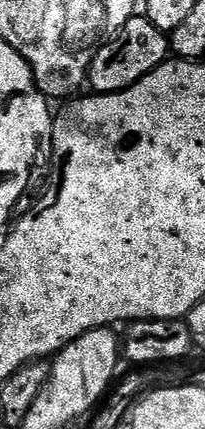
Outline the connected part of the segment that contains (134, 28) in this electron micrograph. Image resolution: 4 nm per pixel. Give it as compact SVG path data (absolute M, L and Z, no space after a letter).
M145 16L132 17L108 45L99 48L98 55L90 65L89 89L95 94L118 94L151 74L167 61L170 53L170 40L164 31L156 28L156 24L152 24Z

